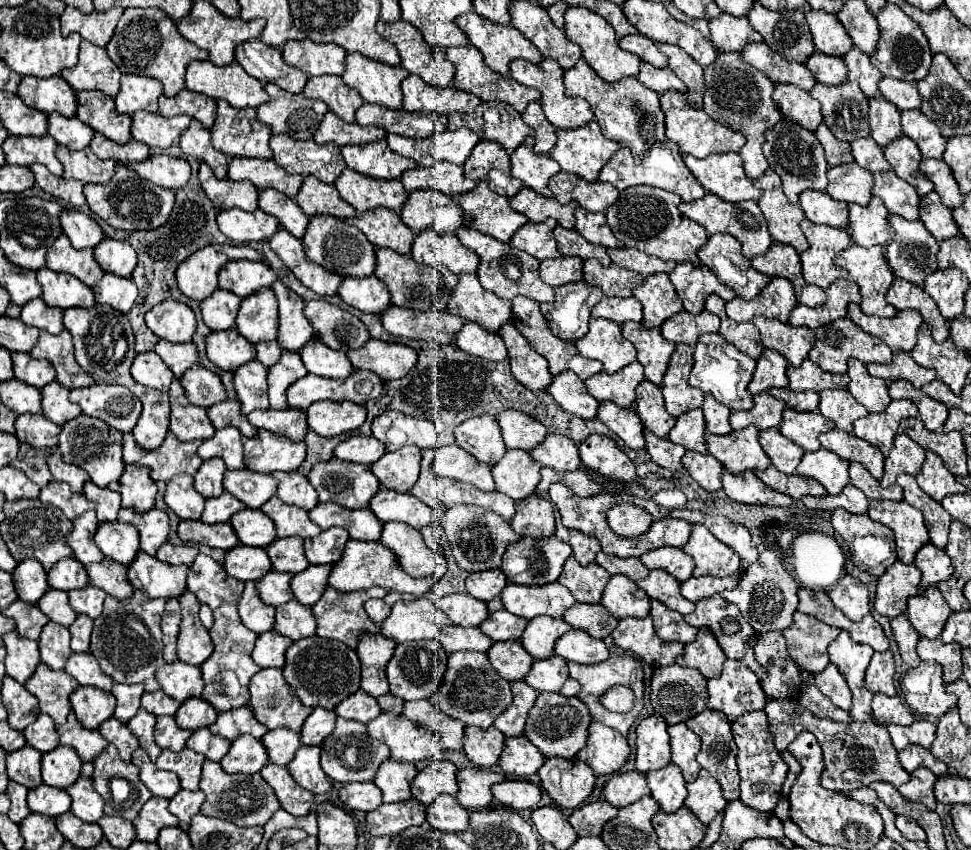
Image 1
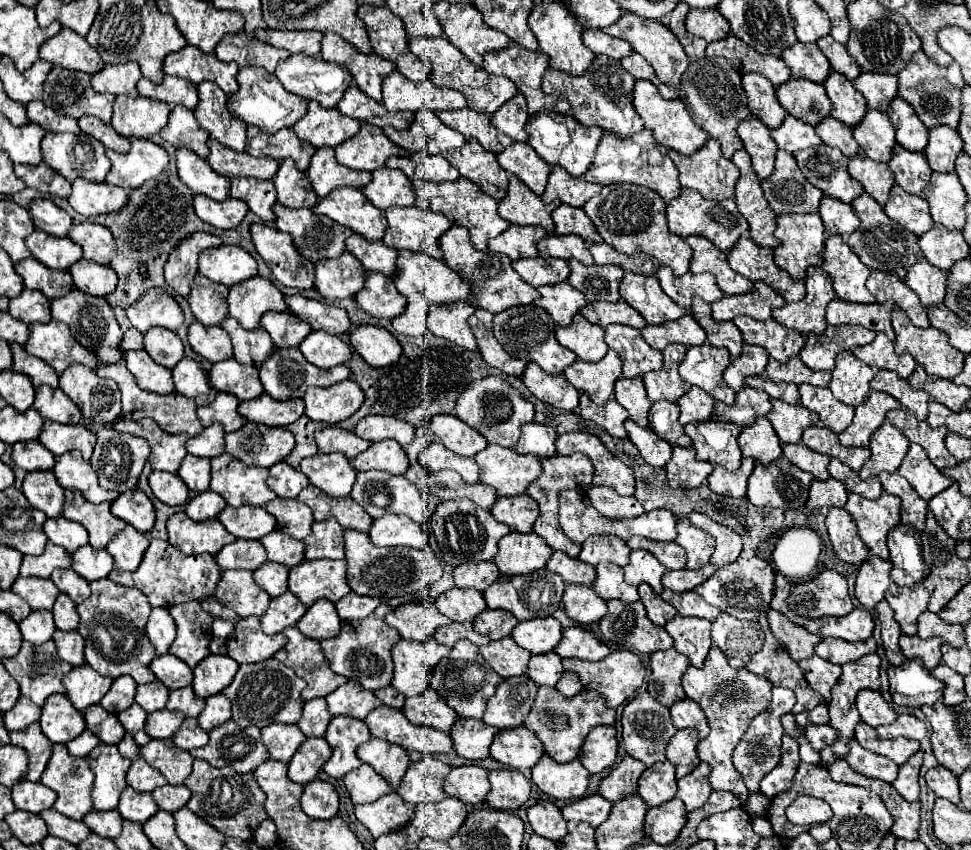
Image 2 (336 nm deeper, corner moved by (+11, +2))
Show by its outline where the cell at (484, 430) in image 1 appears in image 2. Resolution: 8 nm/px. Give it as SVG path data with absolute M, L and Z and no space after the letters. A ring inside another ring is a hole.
M438 414L430 420L430 426L436 438L460 456L476 456L488 444L482 434L460 422L460 418L456 418L454 414Z

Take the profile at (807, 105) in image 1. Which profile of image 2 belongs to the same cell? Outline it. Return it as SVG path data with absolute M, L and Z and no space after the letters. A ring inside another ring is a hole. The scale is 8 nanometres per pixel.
M750 72L750 74L742 76L742 88L748 96L750 112L758 120L762 120L770 130L780 126L780 122L786 118L786 112L774 94L776 90L774 90L772 82L762 74Z

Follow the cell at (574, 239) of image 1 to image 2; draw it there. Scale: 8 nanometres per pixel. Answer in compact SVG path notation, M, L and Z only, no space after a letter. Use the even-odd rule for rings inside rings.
M548 236L538 242L538 252L542 256L554 256L562 260L576 258L582 264L594 264L592 256L588 254L588 248L580 236Z

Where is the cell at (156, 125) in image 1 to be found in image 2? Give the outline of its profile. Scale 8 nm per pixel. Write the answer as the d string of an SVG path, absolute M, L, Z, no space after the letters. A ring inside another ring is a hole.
M116 96L112 128L122 136L150 138L160 132L170 116L170 106L144 96Z

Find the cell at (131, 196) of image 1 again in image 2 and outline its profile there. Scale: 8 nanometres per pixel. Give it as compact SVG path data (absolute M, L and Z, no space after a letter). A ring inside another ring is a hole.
M76 178L72 182L72 194L68 202L78 214L98 216L124 208L128 204L128 192L106 182L96 184L84 178Z

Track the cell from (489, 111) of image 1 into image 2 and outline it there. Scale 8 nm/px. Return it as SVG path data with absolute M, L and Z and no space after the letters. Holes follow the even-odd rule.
M462 108L456 112L438 112L438 118L452 130L464 134L468 140L476 138L486 150L498 154L504 146L498 142L498 130L490 122L490 114Z

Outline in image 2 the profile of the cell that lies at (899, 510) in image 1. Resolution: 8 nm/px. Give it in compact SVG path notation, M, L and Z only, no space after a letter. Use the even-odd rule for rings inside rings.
M850 494L844 510L854 518L858 526L858 536L868 546L870 554L888 560L886 534L900 522L900 498L892 494L882 494L876 500L868 500Z

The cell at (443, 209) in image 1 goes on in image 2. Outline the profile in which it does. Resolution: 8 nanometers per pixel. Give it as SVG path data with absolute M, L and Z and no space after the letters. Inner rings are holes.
M378 168L372 172L372 180L362 188L364 196L380 210L390 206L414 206L416 194L412 194L412 182L400 170Z

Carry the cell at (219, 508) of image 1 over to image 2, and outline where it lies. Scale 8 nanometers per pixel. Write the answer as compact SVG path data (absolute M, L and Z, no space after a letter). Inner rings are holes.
M206 490L202 494L198 494L196 498L192 498L186 506L186 514L188 518L196 520L196 522L202 522L202 520L210 520L210 518L216 518L216 514L220 510L226 508L226 502L220 494L212 492L212 490Z

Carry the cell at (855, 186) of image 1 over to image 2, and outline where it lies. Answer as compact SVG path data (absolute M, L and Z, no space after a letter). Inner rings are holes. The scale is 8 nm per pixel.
M818 144L796 152L794 158L806 180L832 198L852 202L864 192L860 182L848 174L848 158L838 148Z

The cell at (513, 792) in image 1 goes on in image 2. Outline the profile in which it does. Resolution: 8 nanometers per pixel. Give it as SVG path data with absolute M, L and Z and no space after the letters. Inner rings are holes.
M492 770L490 772L490 792L486 796L486 802L496 810L512 812L530 796L530 782L516 770Z

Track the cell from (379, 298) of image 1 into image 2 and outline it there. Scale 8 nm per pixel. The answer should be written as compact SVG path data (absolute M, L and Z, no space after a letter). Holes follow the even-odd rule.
M346 250L338 258L316 262L314 286L328 300L350 298L362 288L364 272L360 260Z

